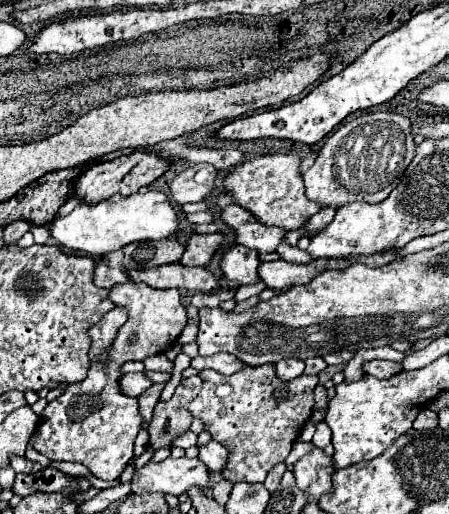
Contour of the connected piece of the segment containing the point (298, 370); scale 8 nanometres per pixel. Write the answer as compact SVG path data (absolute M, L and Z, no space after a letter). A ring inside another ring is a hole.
M283 359L283 361L275 363L275 371L281 381L291 381L291 379L299 377L303 373L303 369L305 369L305 363L299 359Z

